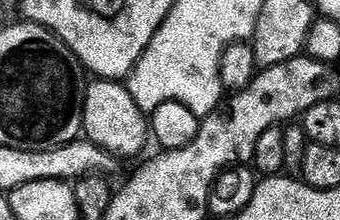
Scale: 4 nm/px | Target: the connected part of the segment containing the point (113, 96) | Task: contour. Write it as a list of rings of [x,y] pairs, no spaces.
[[[93,80],[86,85],[83,134],[110,156],[133,158],[144,148],[145,141],[150,141],[151,122],[138,104],[134,91],[126,86],[117,80]]]

